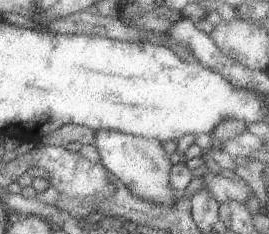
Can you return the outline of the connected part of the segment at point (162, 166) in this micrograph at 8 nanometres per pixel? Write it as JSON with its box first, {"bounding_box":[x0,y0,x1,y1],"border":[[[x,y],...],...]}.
{"bounding_box":[97,129,181,205],"border":[[[108,129],[98,133],[97,143],[104,166],[121,178],[137,197],[162,205],[175,205],[181,198],[181,192],[171,186],[173,162],[161,141]]]}

